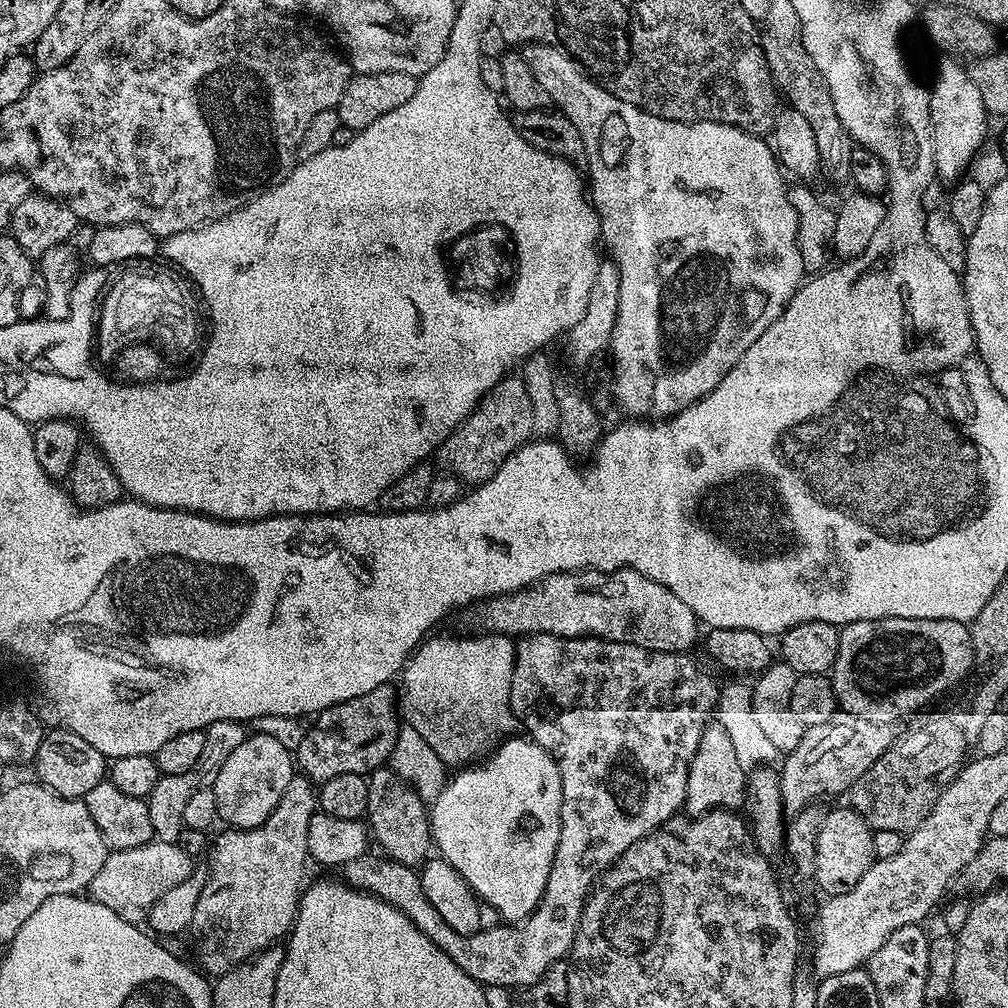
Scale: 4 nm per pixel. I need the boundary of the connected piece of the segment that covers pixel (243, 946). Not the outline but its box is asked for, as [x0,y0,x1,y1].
[192,778,318,978]

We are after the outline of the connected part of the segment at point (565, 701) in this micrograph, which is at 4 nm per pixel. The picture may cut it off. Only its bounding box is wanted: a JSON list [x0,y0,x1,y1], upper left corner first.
[342,632,720,990]

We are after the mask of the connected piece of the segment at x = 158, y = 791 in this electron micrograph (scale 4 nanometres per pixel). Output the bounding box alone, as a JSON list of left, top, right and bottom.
[146,720,246,844]

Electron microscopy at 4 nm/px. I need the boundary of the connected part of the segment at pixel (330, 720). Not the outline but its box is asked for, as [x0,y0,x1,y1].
[294,686,398,782]

